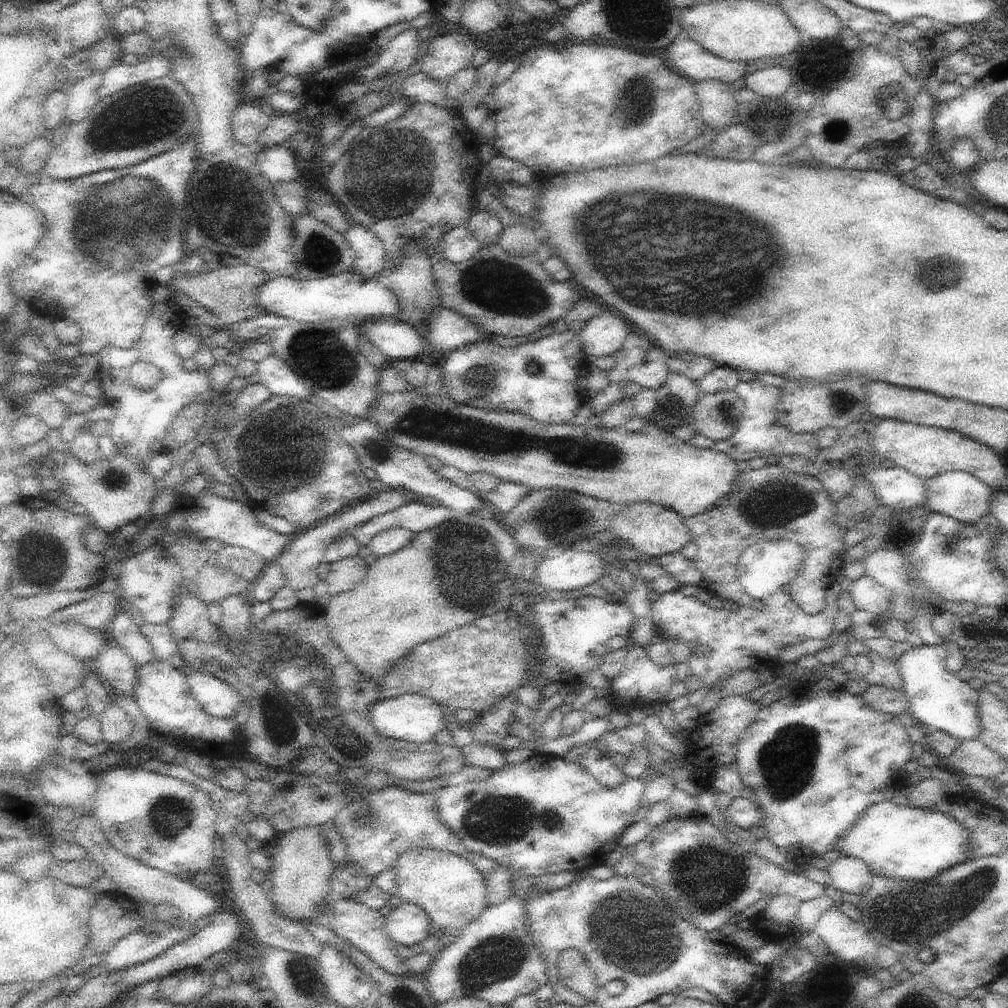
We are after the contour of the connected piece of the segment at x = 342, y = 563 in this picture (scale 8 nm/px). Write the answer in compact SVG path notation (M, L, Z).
M360 555L342 558L330 565L328 577L325 579L330 597L352 591L362 583L368 568L367 562Z

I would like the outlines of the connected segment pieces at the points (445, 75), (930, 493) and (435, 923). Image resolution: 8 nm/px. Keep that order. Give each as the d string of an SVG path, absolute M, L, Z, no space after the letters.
M452 32L436 36L425 44L425 49L426 57L416 68L438 82L450 82L458 72L470 66L477 46L469 34Z
M950 471L936 478L926 479L926 508L930 512L940 512L966 524L978 522L990 511L993 489L972 474L963 471Z
M436 849L410 850L398 858L394 870L398 896L404 898L404 901L418 904L428 914L431 934L439 940L442 948L455 942L462 930L479 918L488 907L487 880L472 862L457 853Z

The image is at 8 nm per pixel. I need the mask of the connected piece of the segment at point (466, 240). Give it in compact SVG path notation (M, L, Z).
M464 225L454 227L444 235L440 242L445 259L450 263L462 263L470 260L480 250L480 242Z

